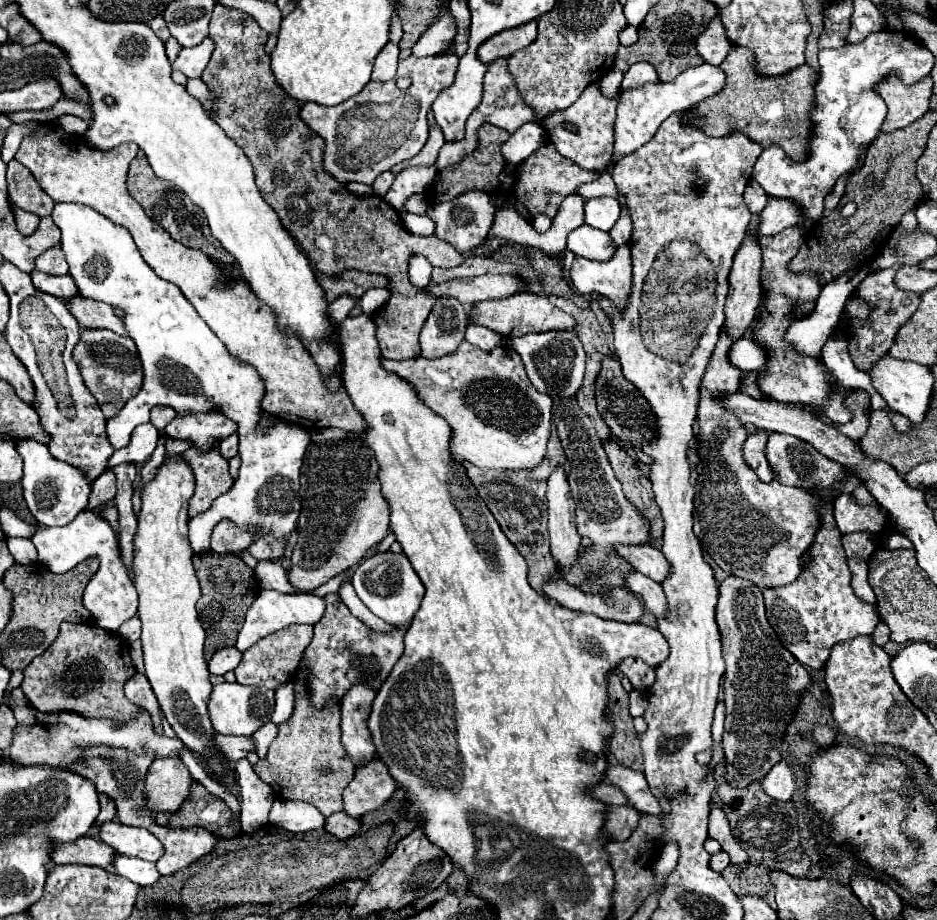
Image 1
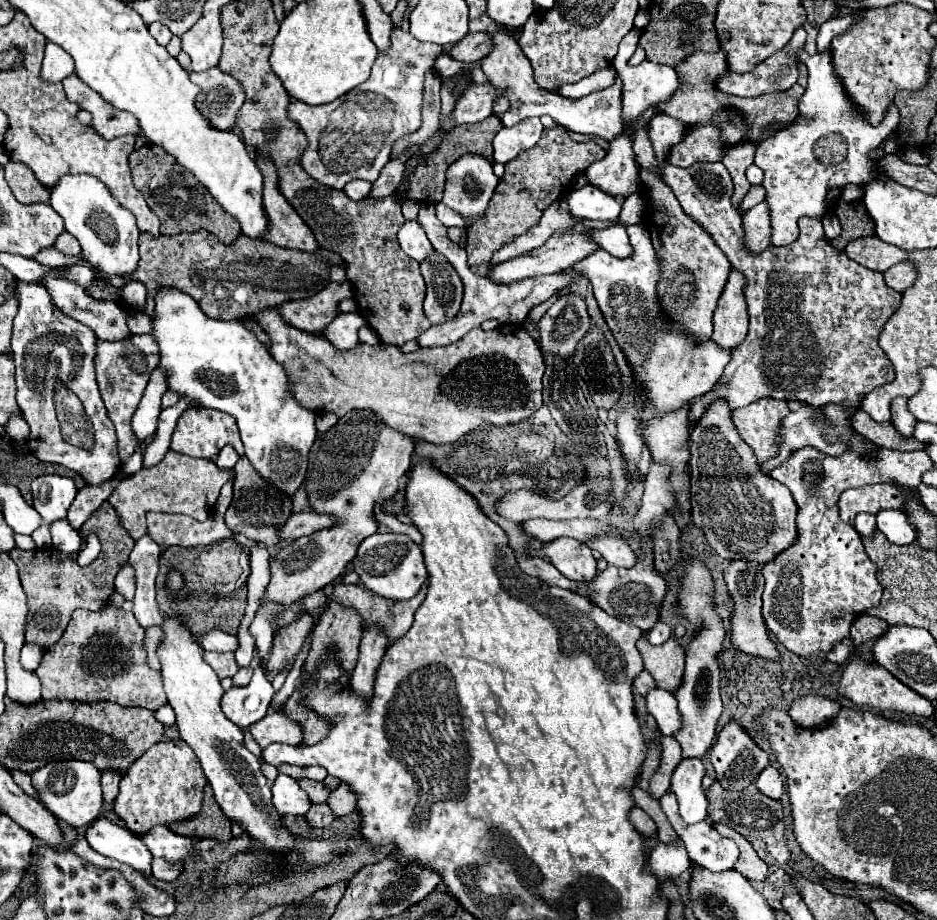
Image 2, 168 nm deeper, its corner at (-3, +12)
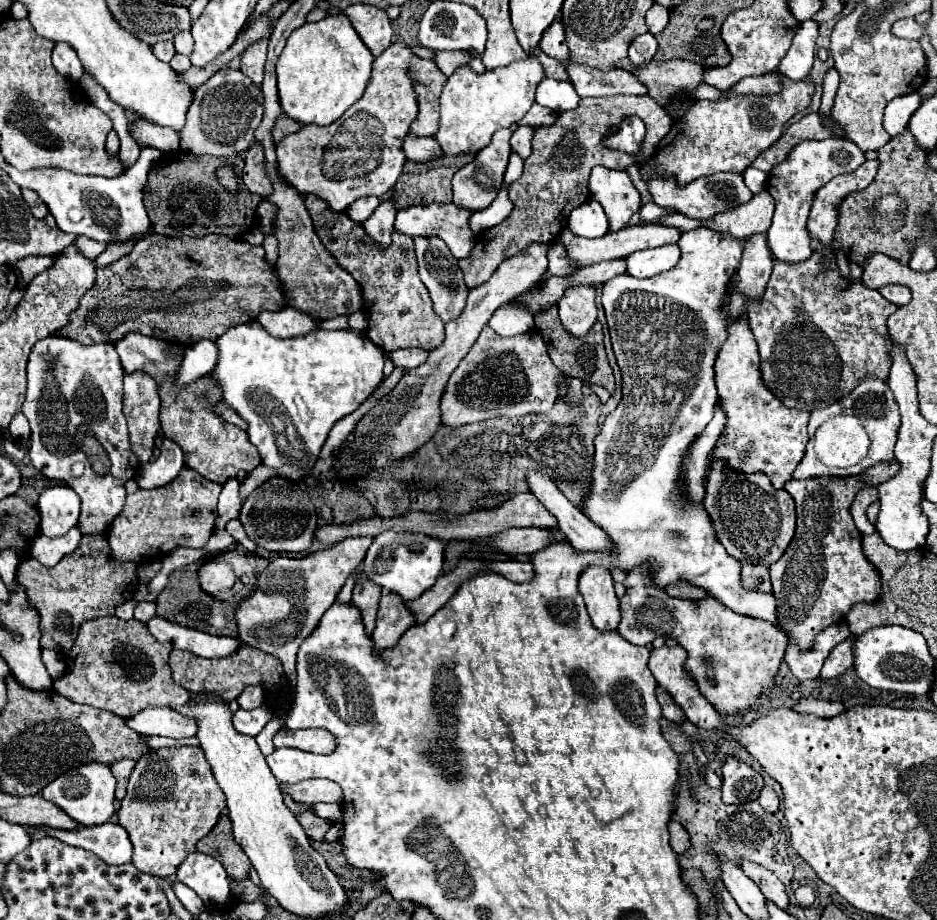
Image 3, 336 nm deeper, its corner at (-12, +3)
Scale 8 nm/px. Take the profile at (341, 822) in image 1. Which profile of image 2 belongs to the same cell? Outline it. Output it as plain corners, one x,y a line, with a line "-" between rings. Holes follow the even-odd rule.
326,803
312,805
304,817
312,827
326,827
326,825
330,825
334,821
334,815
332,815
330,807
326,807

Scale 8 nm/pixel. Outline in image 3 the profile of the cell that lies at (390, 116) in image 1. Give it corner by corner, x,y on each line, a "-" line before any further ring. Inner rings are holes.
393,42
381,56
377,56
363,98
347,108
343,120
335,120
335,124
329,124
327,128
317,128
317,124
303,124
301,130
287,134
277,144
279,174
301,194
315,194
327,200
331,210
337,212
345,210
353,200
361,196
383,198
385,194
389,194
403,172
403,164
407,162
403,154
403,136
409,132
415,116
419,114
419,102
411,80
411,64
415,58
419,56
411,50
409,44

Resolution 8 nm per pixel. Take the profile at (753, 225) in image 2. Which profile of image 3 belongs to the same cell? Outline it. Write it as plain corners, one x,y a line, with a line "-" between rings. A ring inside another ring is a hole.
759,232
759,236
749,236
747,240
743,240
743,256
737,270
739,282
727,306
731,318
745,314
745,298
763,296
763,290
769,282
773,260
765,238
765,232

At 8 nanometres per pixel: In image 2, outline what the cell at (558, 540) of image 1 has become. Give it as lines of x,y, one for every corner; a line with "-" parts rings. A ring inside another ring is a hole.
554,539
542,551
531,550
531,557
550,557
552,565
566,577
578,583
588,583
598,575
592,551
576,539

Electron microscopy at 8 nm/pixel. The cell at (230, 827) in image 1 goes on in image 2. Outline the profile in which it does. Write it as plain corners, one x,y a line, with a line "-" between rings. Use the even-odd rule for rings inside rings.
206,787
202,811
194,819
188,819
186,823
174,823
174,827
170,827
170,829
184,837
202,837
202,839
208,837
208,839
216,839
216,841
232,839
230,823
222,815
222,809
218,807
218,803
214,803
214,795
212,795
210,787

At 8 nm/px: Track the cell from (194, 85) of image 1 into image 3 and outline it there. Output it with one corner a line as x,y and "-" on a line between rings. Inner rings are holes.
221,68
205,84
195,90
187,124
181,130
181,150
197,156
233,156
245,152
253,144
253,132
263,118
263,94
241,70

